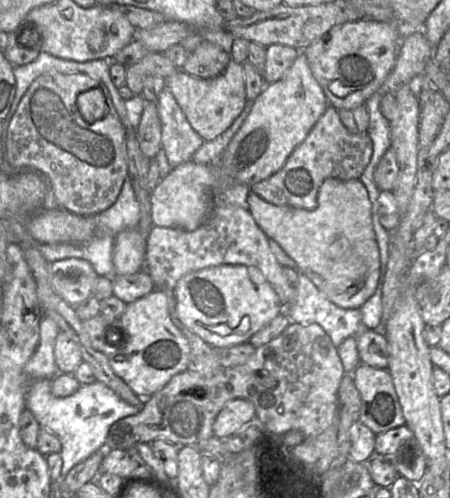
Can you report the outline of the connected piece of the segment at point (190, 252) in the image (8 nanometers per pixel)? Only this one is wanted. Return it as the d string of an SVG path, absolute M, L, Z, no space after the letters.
M213 197L213 206L212 206L211 212L210 212L207 220L196 230L186 231L186 230L178 229L178 228L168 228L168 227L159 227L159 226L153 226L151 228L151 230L146 238L145 268L142 270L145 270L149 274L149 276L151 277L152 281L155 284L156 289L174 289L174 287L177 284L177 282L179 281L179 279L192 271L198 271L198 270L204 269L204 268L218 266L218 265L222 265L222 264L231 264L231 265L242 264L245 266L255 266L262 272L266 281L271 285L271 287L273 288L273 290L277 294L280 304L281 304L281 313L282 313L282 306L288 307L289 305L291 305L293 303L293 301L295 299L295 287L290 285L289 282L287 281L287 279L285 278L285 276L283 275L282 266L278 263L274 254L270 250L267 239L268 239L268 237L257 225L257 223L253 219L253 217L252 217L251 213L248 211L248 209L234 206L234 205L231 205L230 203L225 203L222 201L215 201L215 199Z

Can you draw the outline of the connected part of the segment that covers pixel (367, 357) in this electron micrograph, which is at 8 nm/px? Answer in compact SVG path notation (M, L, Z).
M362 327L355 339L360 363L387 369L389 352L387 341L381 330Z

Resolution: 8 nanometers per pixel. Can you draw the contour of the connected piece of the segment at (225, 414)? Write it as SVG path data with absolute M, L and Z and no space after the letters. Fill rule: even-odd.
M232 399L217 414L212 426L213 434L217 438L227 438L253 422L256 422L253 404L246 399Z

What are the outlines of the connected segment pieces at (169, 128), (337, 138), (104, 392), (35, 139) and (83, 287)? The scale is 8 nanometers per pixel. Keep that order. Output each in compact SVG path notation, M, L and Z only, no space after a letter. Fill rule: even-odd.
M167 84L157 100L157 110L161 122L161 148L173 169L190 161L204 140L188 122Z
M328 104L305 140L288 157L285 165L269 178L250 186L250 191L277 206L312 210L317 206L319 187L326 178L359 178L372 154L367 132L351 133L341 122L338 110Z
M52 379L36 381L26 395L26 409L33 413L41 427L59 438L62 446L61 475L65 477L75 465L96 451L106 450L105 443L111 425L138 413L141 407L125 402L111 388L99 381L80 385L77 391L65 397L54 396L51 385Z
M48 72L31 83L8 125L7 157L17 172L30 167L46 174L52 182L59 208L81 216L94 216L111 207L128 177L126 130L109 91L101 81L82 73ZM90 89L103 89L109 107L108 113L93 123L84 120L77 104L78 96Z
M67 258L50 264L55 292L75 307L93 295L97 274L92 265L79 258Z

